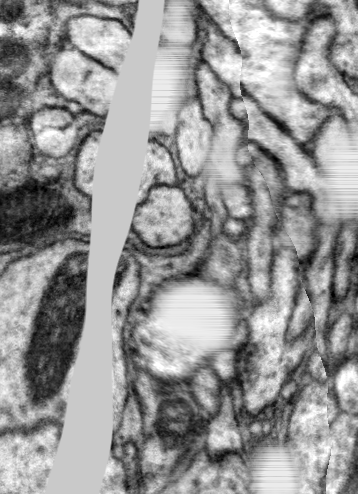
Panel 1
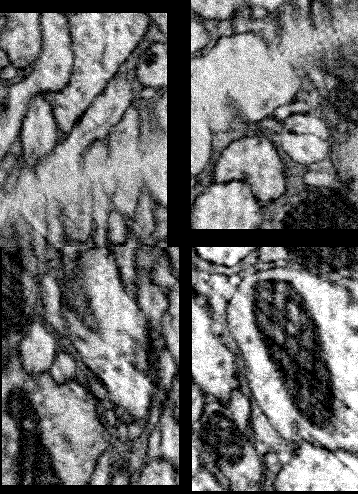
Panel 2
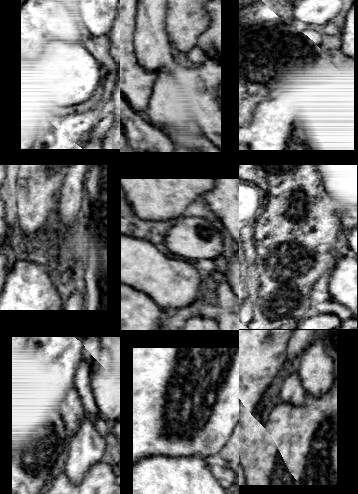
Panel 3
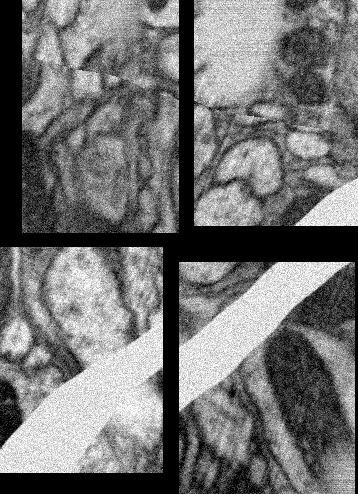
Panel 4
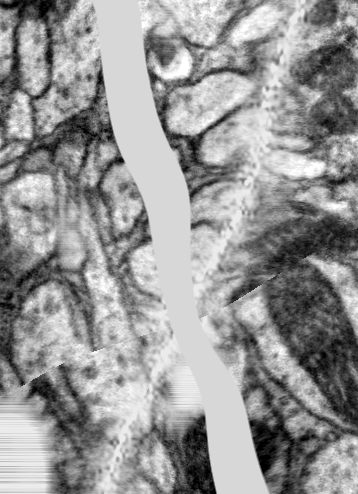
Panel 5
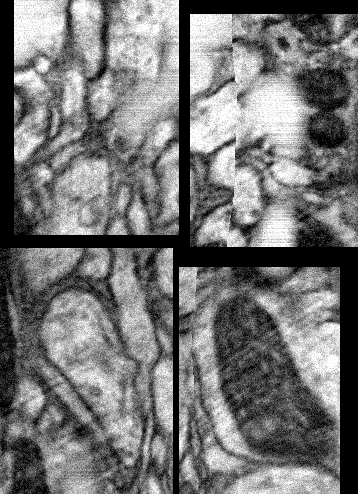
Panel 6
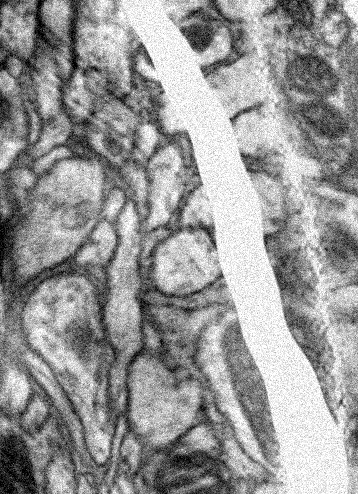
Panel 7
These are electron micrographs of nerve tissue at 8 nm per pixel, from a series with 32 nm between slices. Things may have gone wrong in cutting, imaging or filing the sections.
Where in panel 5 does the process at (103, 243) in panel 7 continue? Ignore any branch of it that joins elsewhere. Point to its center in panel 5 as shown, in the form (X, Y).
(73, 252)

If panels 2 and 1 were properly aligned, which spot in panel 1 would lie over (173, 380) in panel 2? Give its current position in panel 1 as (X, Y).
(217, 380)

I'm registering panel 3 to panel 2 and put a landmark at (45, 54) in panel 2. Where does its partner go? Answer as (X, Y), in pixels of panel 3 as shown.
(159, 37)

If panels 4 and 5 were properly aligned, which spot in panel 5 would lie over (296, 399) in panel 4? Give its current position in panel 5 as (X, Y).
(299, 320)

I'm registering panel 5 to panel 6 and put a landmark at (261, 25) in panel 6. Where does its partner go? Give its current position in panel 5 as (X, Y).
(244, 51)

